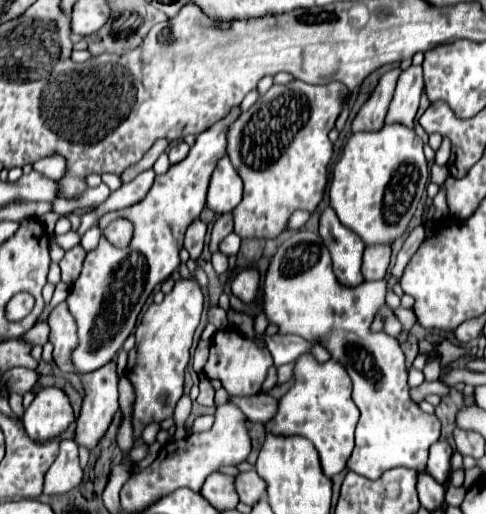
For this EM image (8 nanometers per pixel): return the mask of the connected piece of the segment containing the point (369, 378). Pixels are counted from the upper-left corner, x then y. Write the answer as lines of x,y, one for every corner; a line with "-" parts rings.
295,231
287,237
277,253
273,255
265,281
263,281
263,311
271,323
279,325
279,333
293,333
307,341
319,339
323,347
329,349
331,357
341,361
353,381
353,403
357,405
361,417
355,431
355,449
347,461
347,469
363,475
367,479
379,479
385,471
393,467
425,469
427,451
439,439
441,423
435,415
423,413
419,405
409,397
405,355
395,337
385,333
371,333
369,325
381,305
385,305
387,279
365,281
359,287
343,287
331,269
331,257
321,237
313,231

